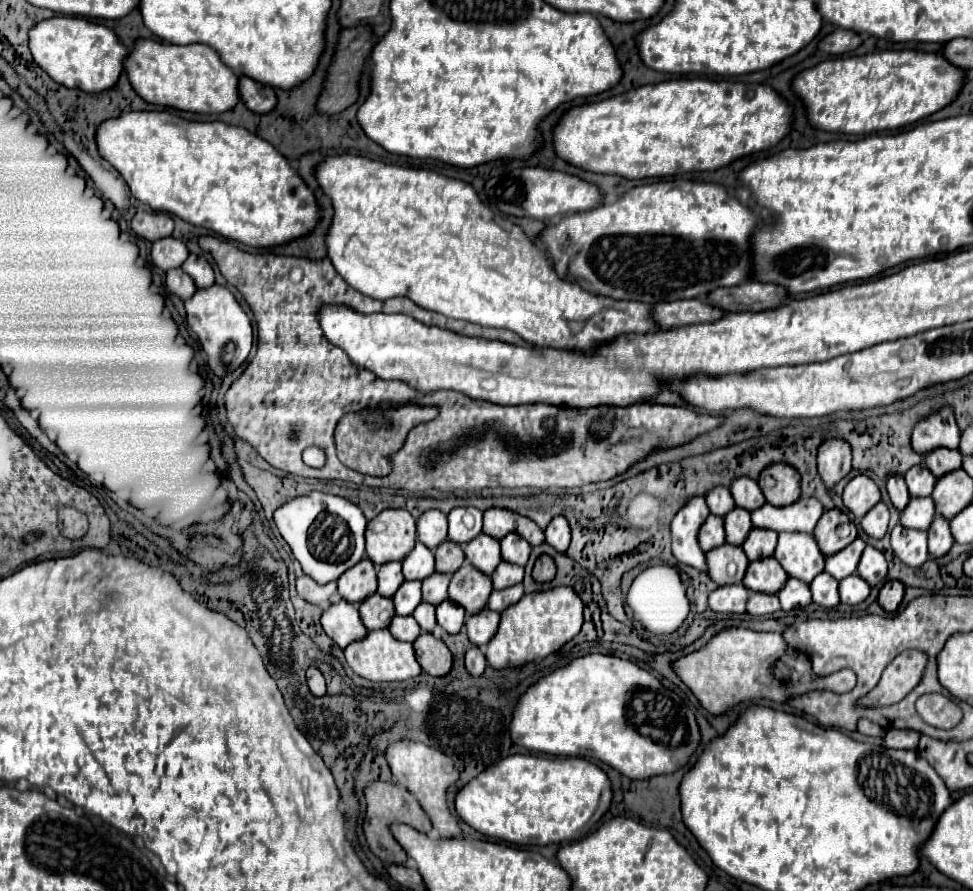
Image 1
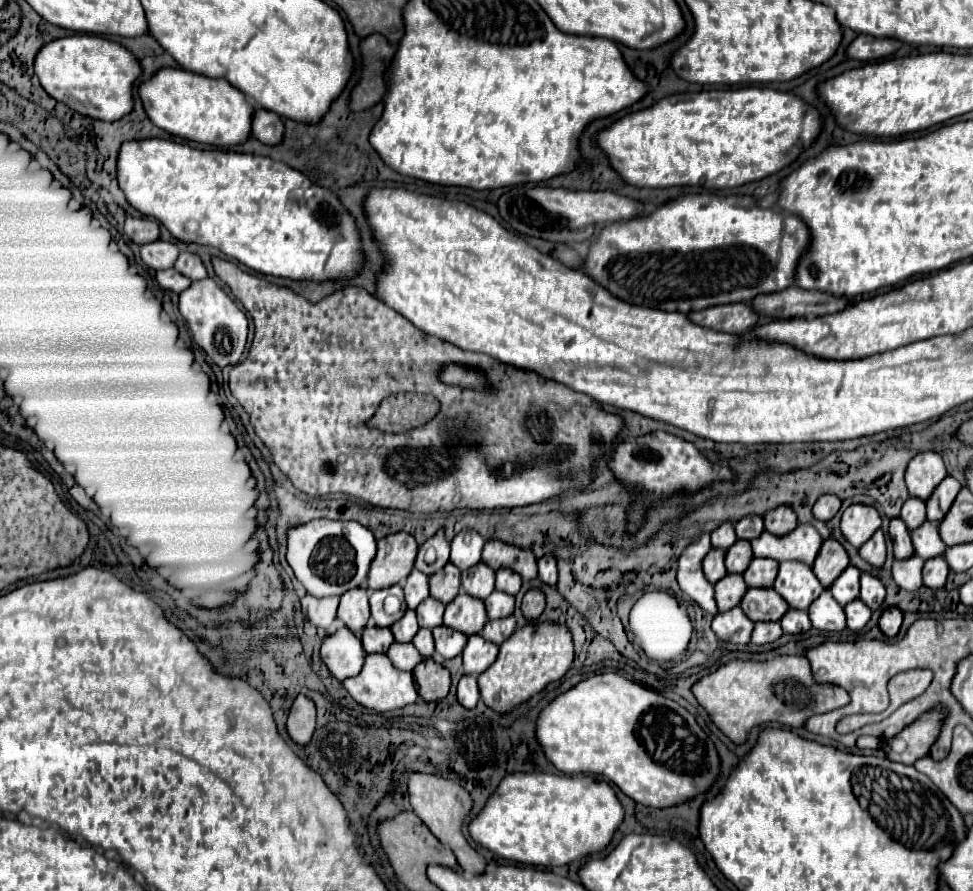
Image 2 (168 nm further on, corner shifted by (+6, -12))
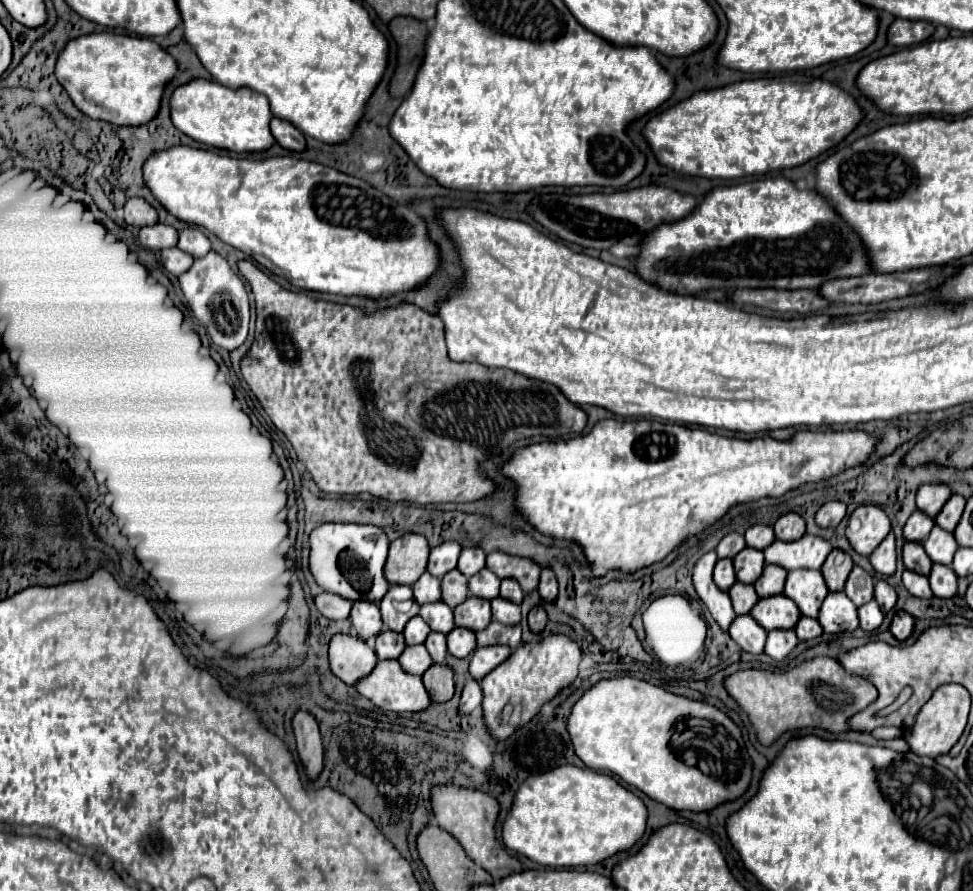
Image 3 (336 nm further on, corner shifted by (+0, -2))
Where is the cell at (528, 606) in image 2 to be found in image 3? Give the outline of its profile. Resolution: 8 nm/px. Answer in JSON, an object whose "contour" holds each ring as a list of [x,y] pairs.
{"contour":[[[535,605],[531,611],[529,611],[529,627],[531,627],[531,631],[543,631],[543,627],[545,627],[545,623],[547,623],[547,613],[545,613],[545,609],[541,607],[541,605]]]}

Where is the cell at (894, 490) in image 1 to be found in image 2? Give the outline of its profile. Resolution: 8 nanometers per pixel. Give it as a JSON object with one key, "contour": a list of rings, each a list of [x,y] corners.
{"contour":[[[893,519],[889,525],[889,535],[893,541],[893,549],[895,549],[895,559],[907,559],[911,555],[915,555],[911,537],[907,533],[907,527],[901,519]]]}

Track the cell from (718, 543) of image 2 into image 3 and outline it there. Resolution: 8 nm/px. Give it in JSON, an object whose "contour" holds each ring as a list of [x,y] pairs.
{"contour":[[[727,533],[719,545],[717,545],[717,557],[723,559],[723,557],[731,557],[739,553],[739,549],[743,549],[747,543],[745,543],[745,537],[739,535],[739,533]]]}

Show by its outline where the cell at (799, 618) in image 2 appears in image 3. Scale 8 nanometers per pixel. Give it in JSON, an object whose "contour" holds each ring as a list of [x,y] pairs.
{"contour":[[[801,615],[801,619],[795,625],[795,633],[799,639],[813,639],[813,637],[819,637],[823,633],[823,629],[821,629],[817,619]]]}

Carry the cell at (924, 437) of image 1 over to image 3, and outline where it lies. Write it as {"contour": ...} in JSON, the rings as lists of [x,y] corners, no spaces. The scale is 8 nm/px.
{"contour":[[[923,483],[917,489],[917,509],[935,517],[935,511],[939,511],[939,507],[943,507],[943,501],[947,501],[947,495],[951,495],[949,485],[945,485],[945,483]]]}

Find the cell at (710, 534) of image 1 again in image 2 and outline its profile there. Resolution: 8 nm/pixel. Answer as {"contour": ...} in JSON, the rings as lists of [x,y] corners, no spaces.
{"contour":[[[711,549],[707,557],[703,559],[703,573],[711,585],[721,581],[721,577],[727,575],[725,569],[725,553],[721,549]]]}

